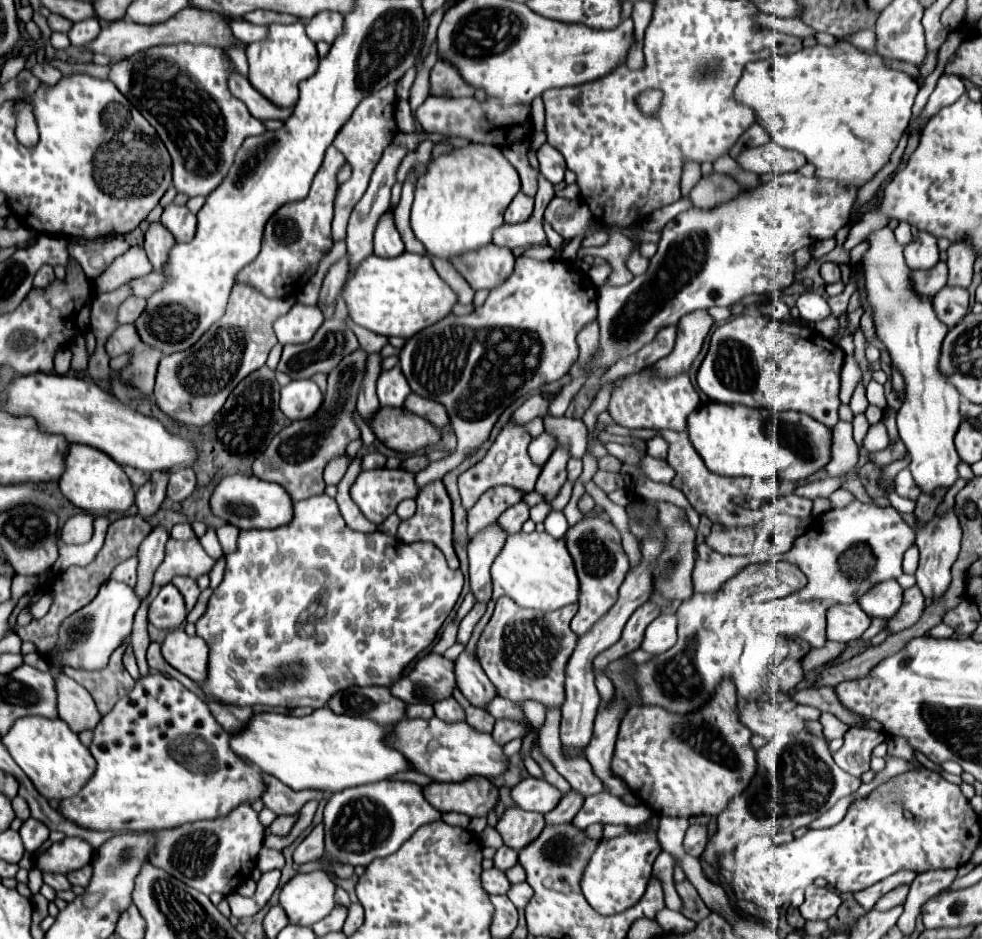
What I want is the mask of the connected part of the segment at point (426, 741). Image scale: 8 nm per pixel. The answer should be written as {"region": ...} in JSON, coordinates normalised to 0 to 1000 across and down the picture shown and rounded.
{"region":[[[447,765],[437,767],[408,767],[398,777],[402,782],[402,794],[410,799],[410,805],[423,816],[425,822],[435,824],[445,833],[471,833],[482,826],[504,829],[518,818],[518,807],[500,782],[480,775],[476,769],[453,769]]]}

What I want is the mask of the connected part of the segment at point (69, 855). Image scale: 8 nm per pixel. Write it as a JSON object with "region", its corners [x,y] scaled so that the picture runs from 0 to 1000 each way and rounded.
{"region":[[[66,892],[64,897],[58,897],[50,905],[46,905],[38,914],[36,922],[42,929],[68,931],[89,922],[95,916],[95,907],[95,901],[85,892]]]}

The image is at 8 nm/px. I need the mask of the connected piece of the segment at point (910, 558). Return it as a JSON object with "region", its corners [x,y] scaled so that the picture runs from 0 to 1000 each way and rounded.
{"region":[[[930,579],[930,581],[922,588],[922,592],[920,592],[920,609],[922,609],[922,611],[930,611],[930,609],[934,607],[934,599],[936,599],[936,586],[934,586],[934,581]]]}

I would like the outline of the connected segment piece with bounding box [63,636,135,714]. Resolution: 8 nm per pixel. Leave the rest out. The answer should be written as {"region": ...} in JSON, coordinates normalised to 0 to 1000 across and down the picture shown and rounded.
{"region":[[[131,677],[121,686],[121,690],[113,696],[111,707],[105,714],[93,716],[93,714],[85,714],[85,711],[72,711],[72,709],[64,709],[64,718],[68,718],[70,722],[74,722],[76,726],[80,726],[82,731],[89,733],[89,737],[95,741],[101,760],[109,760],[109,756],[113,756],[113,752],[117,752],[117,748],[125,741],[129,741],[135,731],[137,724],[125,714],[125,694],[131,686]]]}

